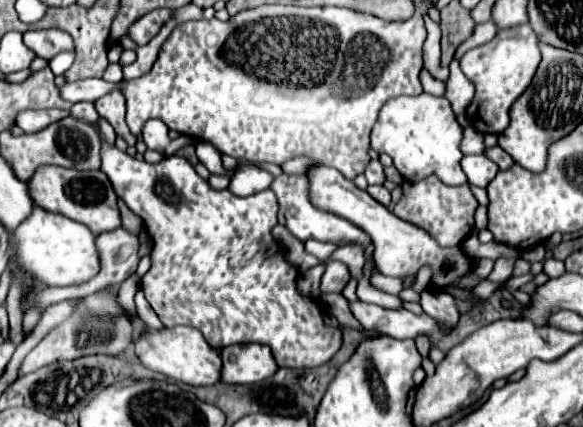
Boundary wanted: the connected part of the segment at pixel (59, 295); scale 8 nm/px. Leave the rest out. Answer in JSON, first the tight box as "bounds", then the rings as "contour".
{"bounds":[36,229,140,305],"contour":[[[114,229],[114,231],[108,231],[108,233],[102,233],[96,237],[96,245],[98,245],[98,253],[100,253],[100,273],[90,279],[88,283],[84,285],[76,285],[76,287],[48,287],[44,289],[36,303],[42,305],[54,305],[58,301],[64,301],[64,299],[74,299],[74,297],[86,297],[86,295],[92,295],[100,289],[106,289],[106,287],[118,287],[120,281],[126,281],[138,267],[138,261],[140,261],[140,255],[138,255],[138,237],[128,233],[126,229]]]}

